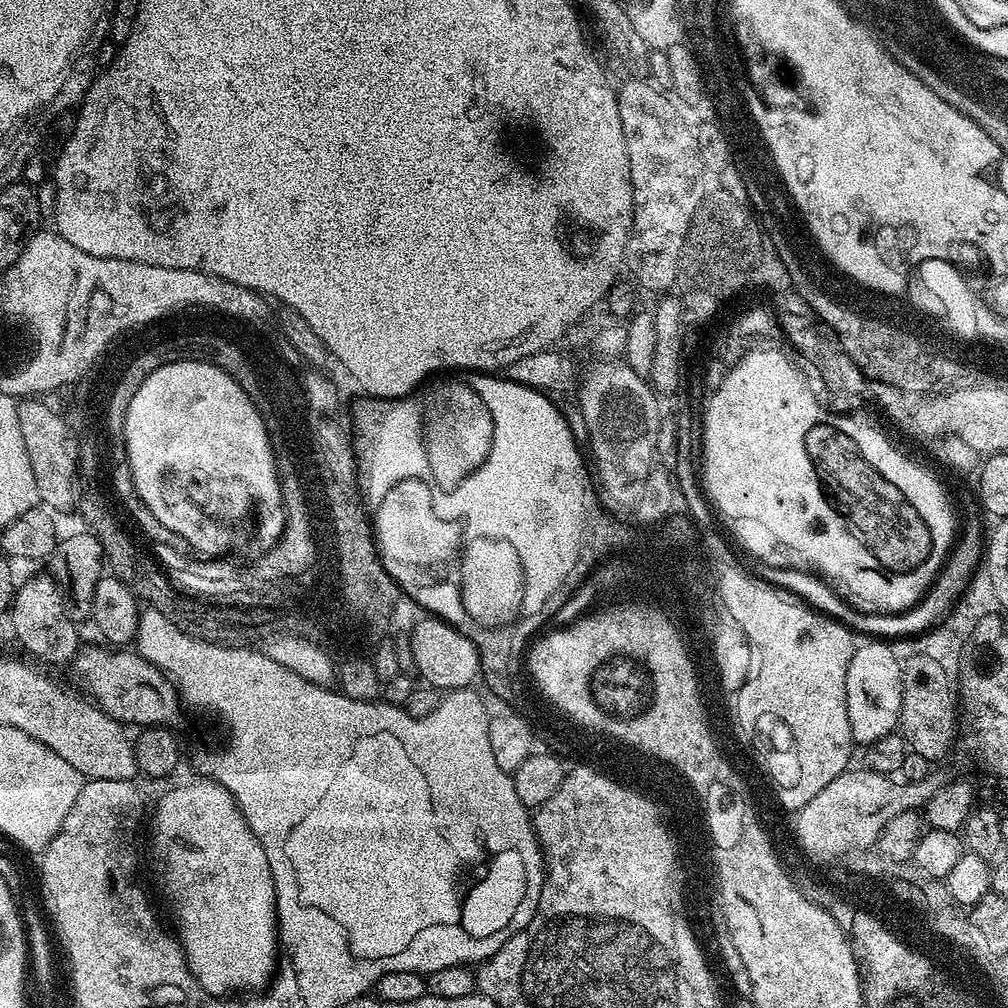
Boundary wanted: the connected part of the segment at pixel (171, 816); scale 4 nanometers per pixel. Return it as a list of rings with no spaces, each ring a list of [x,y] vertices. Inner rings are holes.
[[[199,778],[189,784],[180,784],[172,788],[156,804],[156,817],[152,820],[152,844],[156,847],[156,860],[160,863],[160,880],[164,883],[164,896],[172,907],[172,920],[176,923],[175,935],[184,949],[184,957],[189,970],[194,978],[212,996],[221,998],[229,994],[256,994],[268,988],[272,983],[273,975],[278,967],[276,948],[278,952],[278,925],[276,923],[276,891],[274,890],[274,874],[270,870],[270,861],[266,859],[266,850],[262,850],[262,842],[254,838],[254,830],[246,822],[246,818],[240,813],[240,806],[224,786],[211,778]]]

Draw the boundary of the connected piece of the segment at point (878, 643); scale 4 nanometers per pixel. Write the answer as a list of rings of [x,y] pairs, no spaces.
[[[872,638],[867,641],[869,644],[864,644],[855,649],[850,658],[850,666],[846,670],[846,718],[850,718],[850,734],[852,735],[853,741],[857,745],[862,744],[862,746],[869,746],[871,744],[876,744],[880,739],[884,739],[887,736],[893,735],[899,729],[899,715],[902,714],[902,698],[903,698],[903,672],[901,657],[896,657],[896,652],[891,648],[891,643],[885,642],[880,638]]]

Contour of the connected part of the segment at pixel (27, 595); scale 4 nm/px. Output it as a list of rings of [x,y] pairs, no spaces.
[[[51,575],[32,576],[21,588],[19,585],[15,589],[10,605],[11,616],[12,632],[17,642],[33,656],[33,661],[67,665],[76,657],[82,644],[77,632],[77,621],[69,618],[66,597]]]

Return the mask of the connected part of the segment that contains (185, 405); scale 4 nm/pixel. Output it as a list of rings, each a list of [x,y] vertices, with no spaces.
[[[174,360],[154,370],[154,374],[142,382],[140,390],[134,394],[125,416],[124,446],[128,465],[133,471],[135,495],[139,496],[141,504],[152,511],[156,524],[161,529],[174,532],[181,541],[189,540],[189,545],[194,546],[200,540],[200,532],[205,528],[206,522],[198,516],[178,510],[177,501],[176,504],[172,501],[172,476],[215,476],[221,482],[230,476],[228,478],[233,481],[252,485],[255,497],[258,498],[254,513],[254,535],[258,542],[262,542],[265,550],[272,548],[280,540],[284,529],[284,499],[280,493],[280,479],[267,426],[242,386],[238,386],[230,374],[204,360]]]

